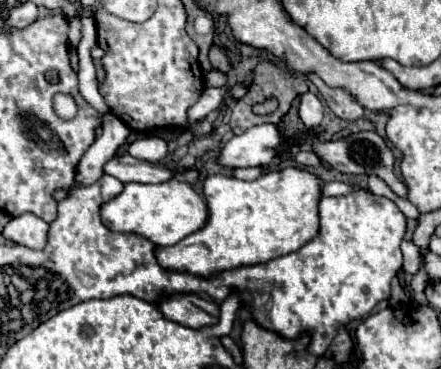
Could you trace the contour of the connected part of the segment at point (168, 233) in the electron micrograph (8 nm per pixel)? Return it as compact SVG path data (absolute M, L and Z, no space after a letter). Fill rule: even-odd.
M175 178L159 184L127 182L119 196L101 206L101 222L115 232L135 232L153 244L173 246L207 222L207 206L203 206L203 198L187 182Z

